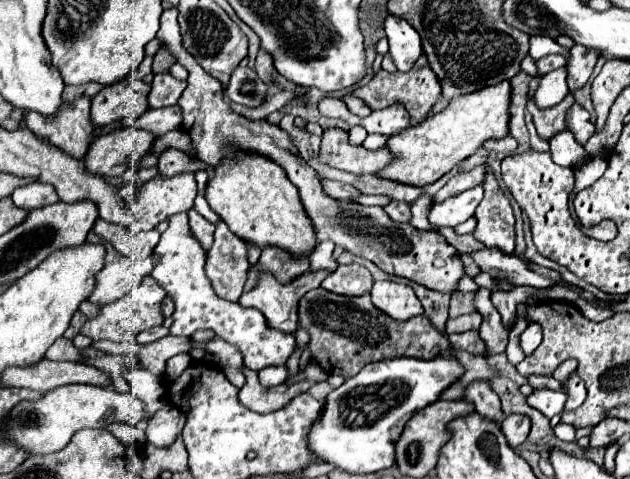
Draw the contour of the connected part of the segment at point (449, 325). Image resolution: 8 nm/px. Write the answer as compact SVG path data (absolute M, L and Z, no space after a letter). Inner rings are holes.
M472 312L472 314L458 316L458 318L454 318L454 320L448 320L448 322L446 322L446 332L452 334L452 332L478 330L480 324L482 324L482 316L478 316L478 312Z

